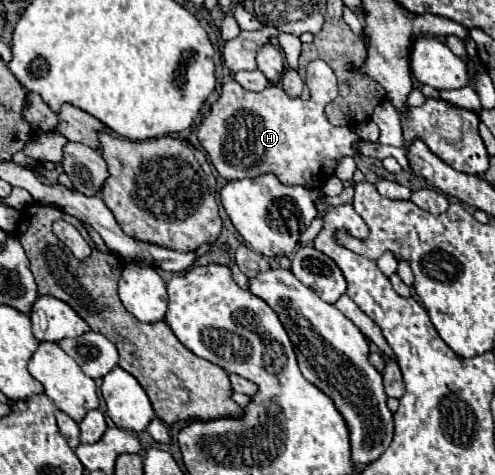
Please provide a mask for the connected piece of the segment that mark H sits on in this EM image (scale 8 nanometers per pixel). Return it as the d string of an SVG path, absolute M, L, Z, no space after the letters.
M228 80L222 86L220 98L210 108L210 114L198 128L198 140L224 180L254 178L262 172L274 172L284 184L306 184L314 188L322 186L334 174L338 158L356 154L354 140L358 140L358 134L354 128L332 126L326 118L322 104L316 104L312 98L290 98L280 84L270 84L262 92L250 92L244 90L236 80Z

